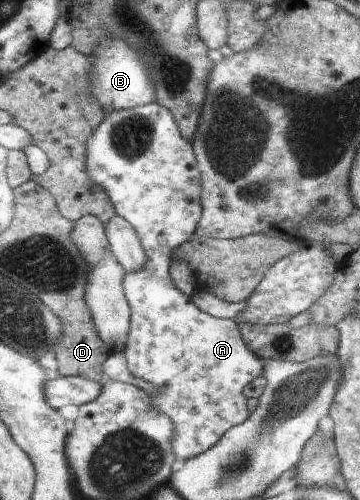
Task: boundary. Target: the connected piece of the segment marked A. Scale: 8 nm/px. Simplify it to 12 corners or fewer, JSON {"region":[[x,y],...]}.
{"region":[[114,109],[86,175],[148,263],[125,273],[122,350],[172,453],[246,421],[262,363],[169,265],[194,237],[200,169],[171,111]]}

